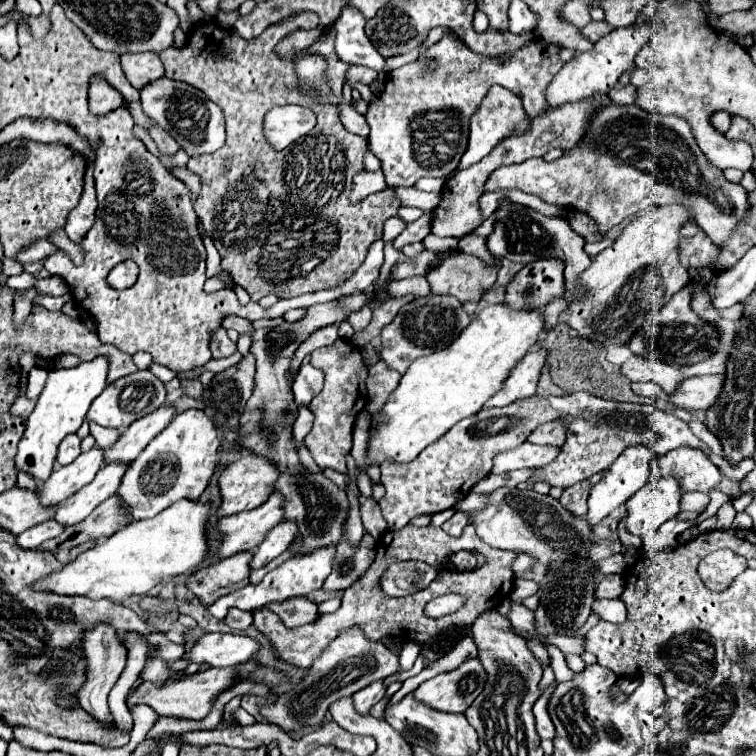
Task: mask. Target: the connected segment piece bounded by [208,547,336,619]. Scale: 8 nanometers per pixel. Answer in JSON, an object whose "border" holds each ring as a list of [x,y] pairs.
{"border":[[[324,547],[324,549],[318,549],[316,553],[312,555],[304,555],[304,557],[292,557],[288,561],[284,561],[280,567],[276,567],[274,571],[270,571],[258,585],[246,585],[238,591],[232,591],[224,597],[220,597],[214,605],[208,607],[208,611],[218,617],[218,619],[224,619],[228,615],[228,611],[232,607],[236,609],[242,609],[242,611],[254,611],[254,609],[262,609],[270,603],[284,603],[288,599],[296,599],[296,597],[306,597],[308,593],[316,591],[322,587],[324,579],[328,577],[328,573],[332,571],[332,557],[334,557],[334,551],[336,547]]]}

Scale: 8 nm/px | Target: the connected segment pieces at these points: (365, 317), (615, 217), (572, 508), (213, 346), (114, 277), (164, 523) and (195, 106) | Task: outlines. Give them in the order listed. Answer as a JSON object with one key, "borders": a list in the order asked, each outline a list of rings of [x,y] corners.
{"borders":[[[[366,305],[362,311],[356,311],[348,317],[348,323],[354,327],[354,329],[364,329],[368,323],[370,323],[370,317],[372,317],[372,309],[370,305]]],[[[604,105],[594,111],[582,141],[574,149],[566,149],[560,159],[547,162],[542,157],[536,157],[520,164],[500,167],[486,181],[486,191],[506,187],[538,195],[546,203],[582,211],[594,219],[600,233],[608,233],[626,217],[640,215],[646,209],[680,203],[690,209],[692,223],[698,225],[712,239],[712,243],[718,245],[730,237],[730,231],[738,225],[744,209],[748,209],[746,189],[726,181],[722,171],[704,157],[686,119],[676,115],[660,117],[644,113],[638,105]]],[[[604,471],[565,489],[559,499],[562,507],[570,511],[574,517],[582,517],[582,513],[588,509],[586,499],[589,497],[592,486],[600,481],[600,475],[604,475]]],[[[218,327],[218,329],[214,329],[212,339],[210,339],[210,351],[212,351],[214,359],[222,359],[236,351],[236,343],[230,341],[230,337],[226,335],[226,329]]],[[[122,261],[116,265],[110,275],[108,275],[108,285],[114,289],[128,289],[136,283],[138,277],[138,267],[134,261]]],[[[176,501],[152,519],[134,521],[94,547],[82,551],[74,561],[32,585],[34,591],[58,595],[84,595],[90,599],[124,601],[130,595],[148,593],[160,577],[176,577],[194,569],[206,555],[204,527],[210,505],[198,501]]],[[[162,77],[160,81],[152,81],[152,85],[146,85],[140,91],[140,103],[146,117],[150,117],[156,125],[166,129],[180,149],[188,153],[188,157],[206,155],[218,151],[226,141],[224,131],[224,115],[220,113],[220,107],[204,97],[204,93],[196,91],[192,85],[184,85],[180,81],[172,81]]]]}

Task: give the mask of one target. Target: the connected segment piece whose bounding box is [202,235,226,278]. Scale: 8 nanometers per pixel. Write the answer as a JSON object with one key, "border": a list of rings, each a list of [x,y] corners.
{"border":[[[204,235],[202,239],[204,239],[204,247],[207,253],[206,276],[207,278],[211,278],[216,274],[220,273],[221,271],[226,271],[226,269],[222,269],[221,257],[218,251],[216,251],[216,247],[214,247],[212,239],[210,239],[208,235]]]}

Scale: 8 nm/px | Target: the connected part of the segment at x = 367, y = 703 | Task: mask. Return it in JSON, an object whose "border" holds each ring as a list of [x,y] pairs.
{"border":[[[378,679],[378,681],[370,683],[368,687],[364,687],[364,689],[356,691],[356,693],[352,695],[352,699],[354,699],[354,707],[361,715],[367,715],[369,714],[372,706],[378,703],[384,695],[386,695],[384,681],[382,681],[382,679]]]}

